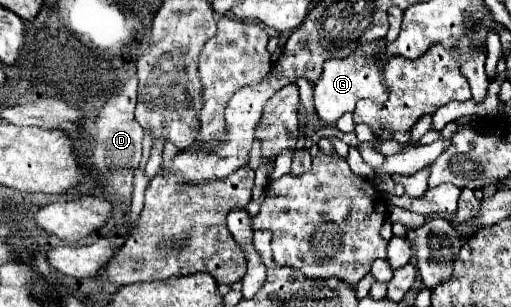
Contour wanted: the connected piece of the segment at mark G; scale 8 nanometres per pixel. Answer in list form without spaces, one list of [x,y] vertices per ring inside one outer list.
[[[374,40],[362,44],[342,60],[328,60],[328,64],[324,64],[322,76],[314,86],[314,106],[318,116],[326,124],[336,124],[336,120],[342,114],[354,112],[354,106],[360,98],[370,98],[378,104],[384,104],[388,100],[388,86],[382,80],[384,64],[380,62],[380,56],[384,56],[384,48],[386,48],[386,40]]]

